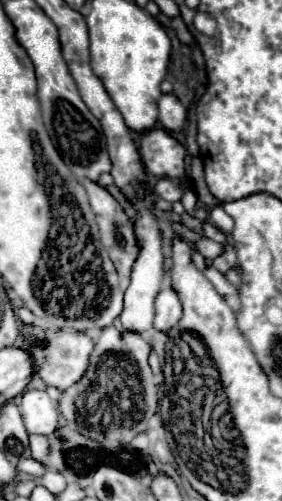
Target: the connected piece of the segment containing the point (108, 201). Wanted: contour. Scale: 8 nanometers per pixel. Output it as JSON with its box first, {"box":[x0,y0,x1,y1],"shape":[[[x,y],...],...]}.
{"box":[82,178,140,292],"shape":[[[84,178],[82,180],[82,186],[86,188],[88,192],[88,198],[90,198],[90,208],[96,216],[96,224],[98,224],[98,230],[100,230],[100,240],[102,240],[102,246],[106,248],[106,252],[110,254],[110,260],[114,262],[116,266],[116,272],[120,276],[120,290],[124,292],[128,288],[128,282],[130,282],[130,274],[132,274],[132,262],[136,262],[138,254],[140,254],[140,244],[138,244],[138,238],[134,234],[134,220],[126,216],[124,208],[112,198],[112,194],[102,188],[98,182],[94,180],[88,180]]]}

